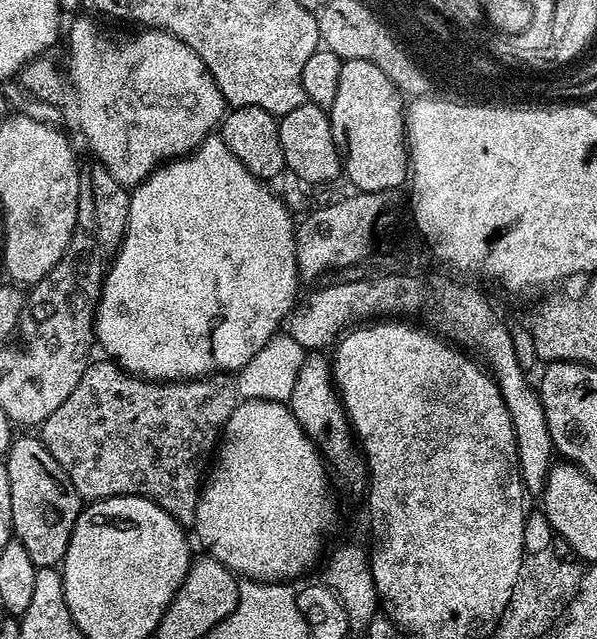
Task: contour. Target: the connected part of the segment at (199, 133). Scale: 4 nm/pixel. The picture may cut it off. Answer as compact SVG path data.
M78 19L70 27L70 71L68 67L68 83L72 88L72 103L78 106L78 127L82 130L82 135L86 138L86 143L90 146L90 151L95 160L101 166L106 167L120 185L128 189L133 189L139 183L144 182L161 164L169 163L171 159L180 159L184 155L197 151L198 146L202 144L207 137L221 124L227 110L228 104L226 98L220 93L212 73L200 61L200 57L184 41L180 41L175 35L169 35L166 31L156 31L153 29L138 29L135 35L109 35L102 27L97 27L93 23L95 20Z

